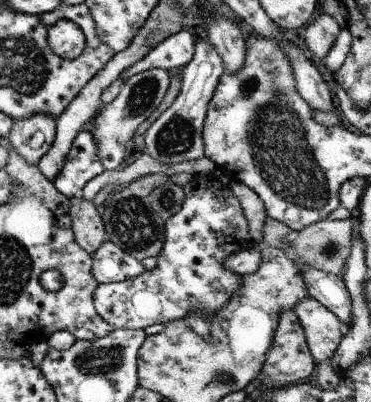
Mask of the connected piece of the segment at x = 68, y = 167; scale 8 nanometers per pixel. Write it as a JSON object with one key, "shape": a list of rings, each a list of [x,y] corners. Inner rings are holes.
{"shape":[[[81,129],[76,137],[71,139],[68,151],[64,156],[63,167],[53,177],[52,185],[68,199],[78,196],[80,191],[92,177],[103,171],[103,165],[98,161],[97,149],[91,133]]]}

